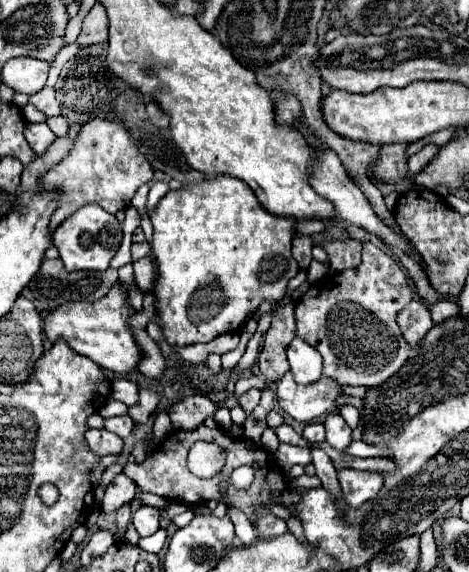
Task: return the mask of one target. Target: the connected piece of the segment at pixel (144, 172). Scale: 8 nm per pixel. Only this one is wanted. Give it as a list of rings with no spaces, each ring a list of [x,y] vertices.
[[[95,118],[83,126],[77,136],[75,148],[63,158],[53,170],[41,178],[43,188],[53,188],[61,192],[59,210],[51,218],[51,230],[55,230],[65,218],[77,212],[85,204],[99,204],[103,210],[115,214],[131,204],[133,194],[141,184],[153,180],[153,166],[139,152],[135,140],[121,122]]]

